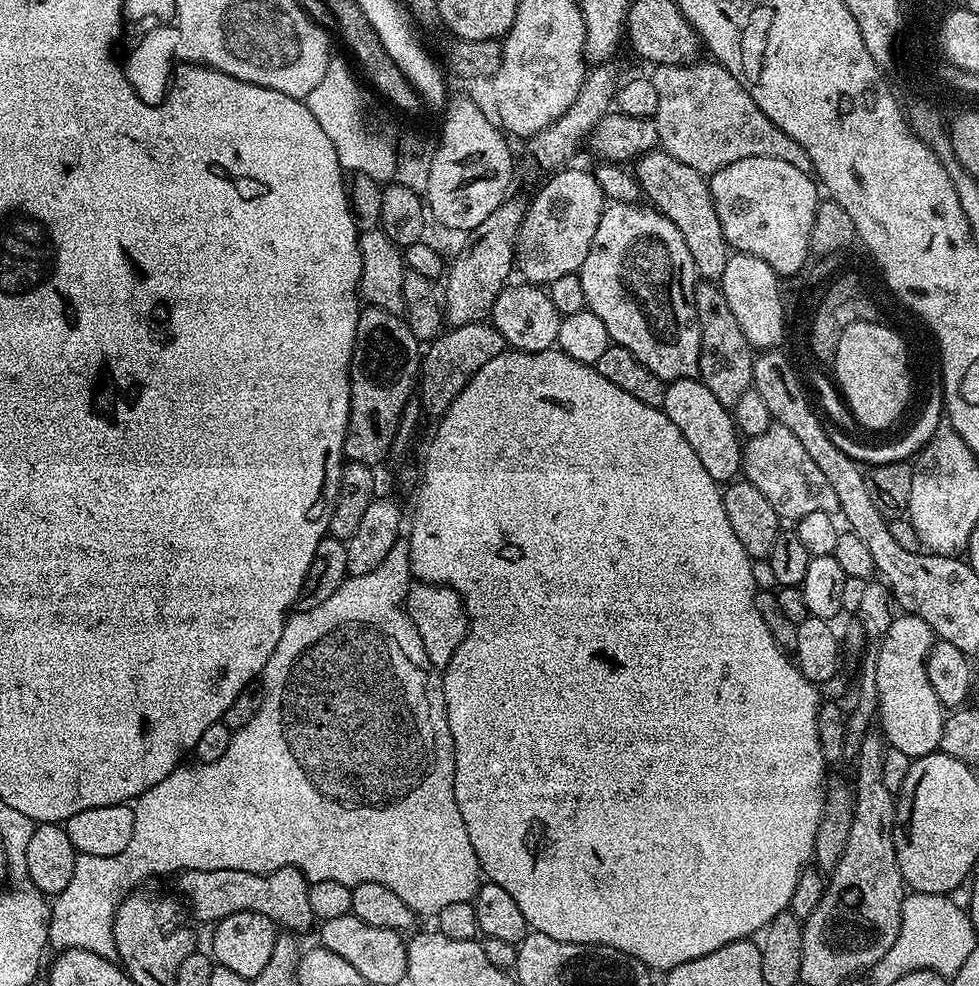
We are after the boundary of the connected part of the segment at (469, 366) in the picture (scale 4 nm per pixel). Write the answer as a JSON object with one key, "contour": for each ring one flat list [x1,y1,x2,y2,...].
{"contour":[[477,322,449,327,441,331,435,340,427,345,420,362,420,374,418,377,418,399,421,402,423,411,428,416,439,418,444,415,445,410,462,394,466,382,490,362,490,358,501,356,506,351,506,345,502,334,491,322]]}

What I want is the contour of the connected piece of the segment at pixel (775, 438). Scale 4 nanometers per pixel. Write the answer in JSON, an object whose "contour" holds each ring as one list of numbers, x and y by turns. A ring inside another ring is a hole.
{"contour":[[775,422,743,445,742,476,766,494,766,502,770,502,770,506,774,506,776,513,785,521,801,520,806,514,814,514,814,510,835,513,840,507,834,486,826,482,826,474,818,470,814,458,806,454,802,442,794,438,789,428]]}

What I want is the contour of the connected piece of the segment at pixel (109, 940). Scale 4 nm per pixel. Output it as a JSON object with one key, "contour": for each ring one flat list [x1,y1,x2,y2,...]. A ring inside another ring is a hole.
{"contour":[[80,855,75,858,73,877,51,903,49,945,56,950,86,949,100,957,115,959,116,943,113,941,113,920,117,906,112,904,112,884,92,884,80,880]]}

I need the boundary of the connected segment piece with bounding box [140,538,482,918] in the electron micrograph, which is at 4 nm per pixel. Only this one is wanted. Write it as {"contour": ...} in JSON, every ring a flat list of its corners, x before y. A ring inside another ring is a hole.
{"contour":[[401,538,396,541,396,545,386,554,382,561,382,566,378,570,370,570,370,574,361,576,348,576,338,586,334,594,326,599,320,606,313,609,296,610,285,619,282,638,278,638,278,646,274,646,274,654,270,654,270,662,266,662,262,673,262,687,264,697,262,707,258,709,258,714,246,722,246,726,235,729,230,738,230,746,226,746,226,754,218,758,218,762,206,762,205,764,195,763,195,768,181,766,167,776,163,784,150,786,148,792,143,792,140,797,144,799,144,828,172,828,172,860,192,860,192,864,187,871,197,872,198,870,246,870,247,872,273,872,279,868,297,868,309,882,342,882,347,888,353,888,355,884,362,882,378,882,381,886,387,886,389,890,394,890,410,910,414,910,417,917,435,918,446,906,454,906,454,902,469,902,475,897,476,891,482,883,482,873,478,854,474,854,474,846,470,846,470,834,466,834,466,822,462,822,462,814,458,814,458,802,454,802,454,738,450,738,450,726,448,725,448,711,444,701,444,681,438,669,431,664,429,655,426,654,422,639,419,638,418,628,405,612,405,600,412,576,412,567,408,557,408,541]]}

